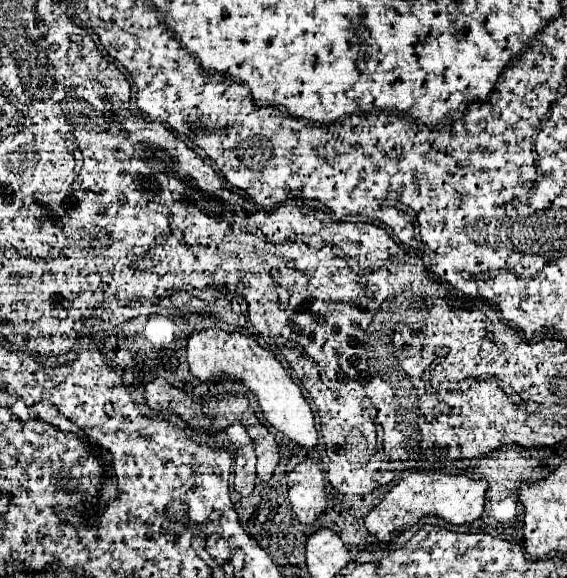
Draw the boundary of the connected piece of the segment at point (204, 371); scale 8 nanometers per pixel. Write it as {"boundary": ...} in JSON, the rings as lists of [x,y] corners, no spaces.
{"boundary":[[[220,329],[194,331],[188,337],[188,367],[194,379],[202,383],[224,379],[246,385],[246,389],[256,395],[256,401],[268,425],[278,429],[282,435],[286,435],[300,447],[316,447],[318,433],[314,427],[314,415],[300,387],[290,379],[288,371],[280,365],[276,355],[272,351],[262,349],[252,337],[244,337],[240,333],[226,333]]]}

